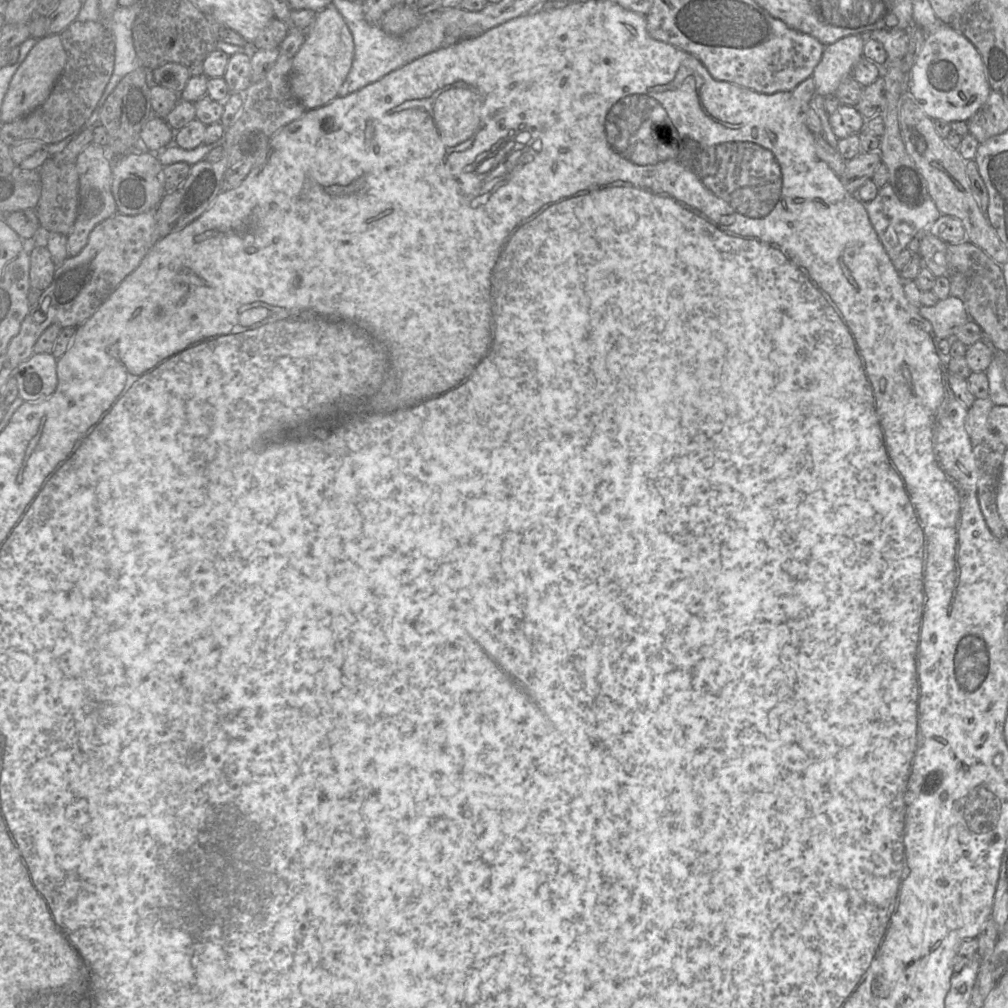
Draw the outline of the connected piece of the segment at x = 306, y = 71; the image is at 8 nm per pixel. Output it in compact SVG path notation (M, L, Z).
M329 5L320 10L306 32L304 43L292 59L289 85L293 95L307 108L317 109L338 97L354 59L352 34L338 10Z

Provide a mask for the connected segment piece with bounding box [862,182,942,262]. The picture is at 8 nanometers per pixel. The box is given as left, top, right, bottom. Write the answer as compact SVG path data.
M888 184L878 190L877 196L868 203L862 203L870 223L872 224L880 242L893 262L909 242L919 233L926 232L942 213L938 210L932 199L927 199L917 207L909 207L901 202L892 187Z

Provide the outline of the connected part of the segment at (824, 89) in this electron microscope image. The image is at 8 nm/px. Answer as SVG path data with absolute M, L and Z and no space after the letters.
M860 34L849 35L825 46L812 78L815 93L833 95L840 83L852 75L855 65L863 56L864 38Z

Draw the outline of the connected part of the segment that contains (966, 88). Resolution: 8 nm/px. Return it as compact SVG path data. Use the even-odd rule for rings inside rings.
M945 23L928 33L912 68L909 91L930 118L967 121L987 101L991 90L982 57L967 37Z

